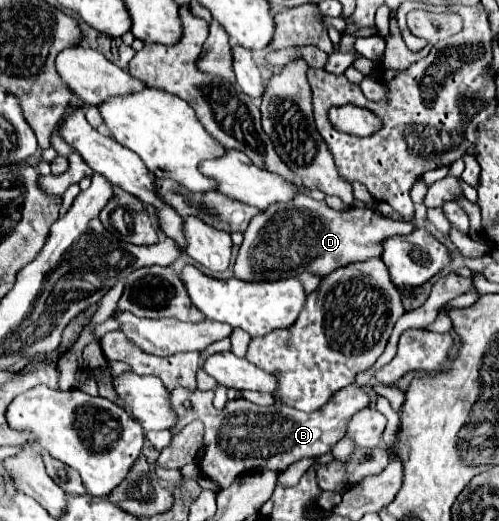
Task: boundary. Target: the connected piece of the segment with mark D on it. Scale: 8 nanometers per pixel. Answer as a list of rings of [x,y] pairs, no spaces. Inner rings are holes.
[[[302,194],[290,204],[274,204],[250,220],[250,226],[244,232],[244,244],[240,246],[234,264],[234,274],[248,282],[284,280],[302,272],[318,272],[326,276],[350,262],[380,256],[384,240],[412,232],[414,226],[410,222],[388,220],[376,210],[348,208],[344,212],[336,212],[328,208],[326,202],[318,202]]]

